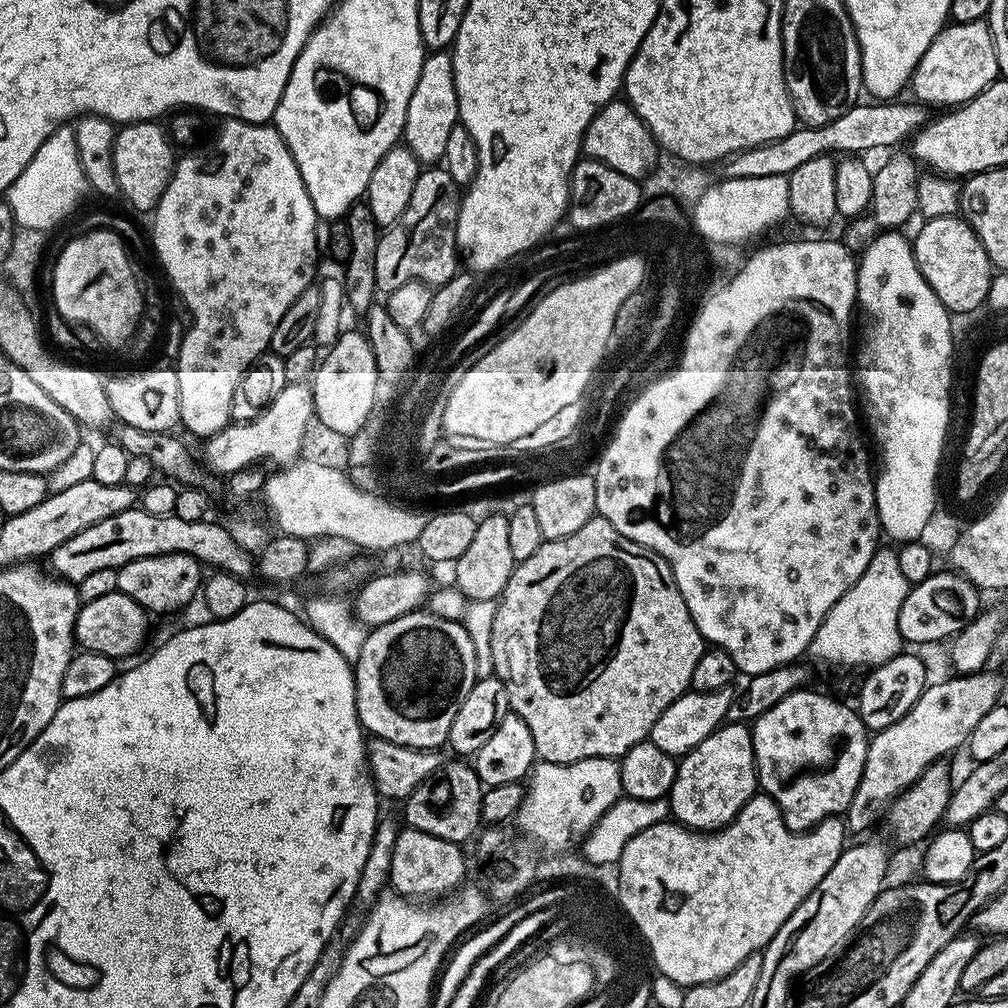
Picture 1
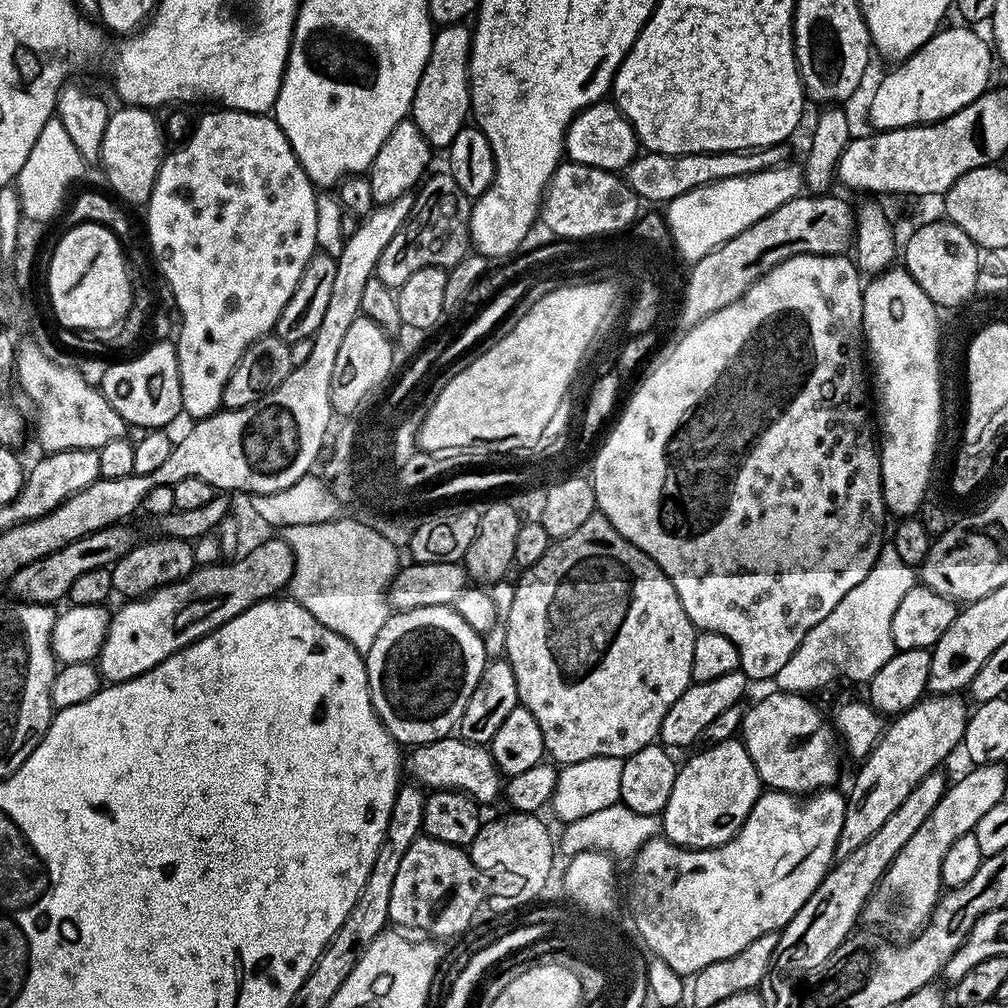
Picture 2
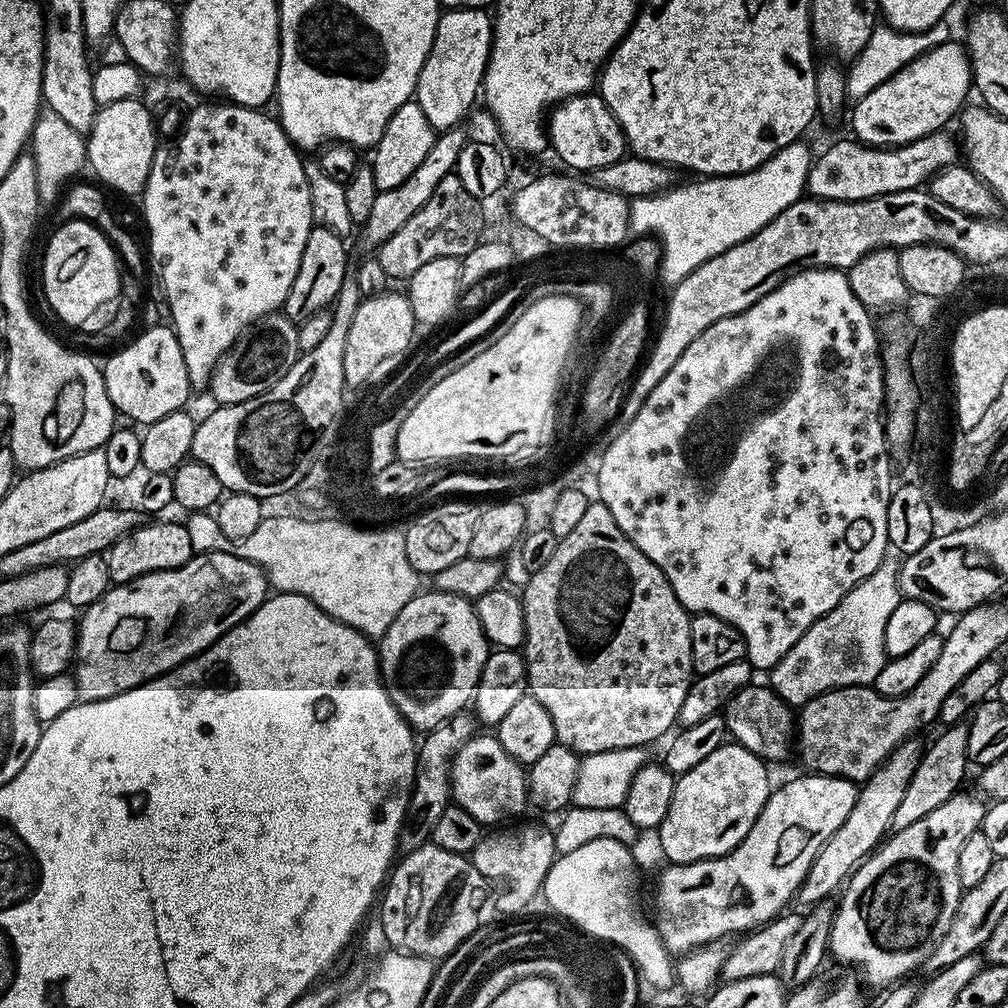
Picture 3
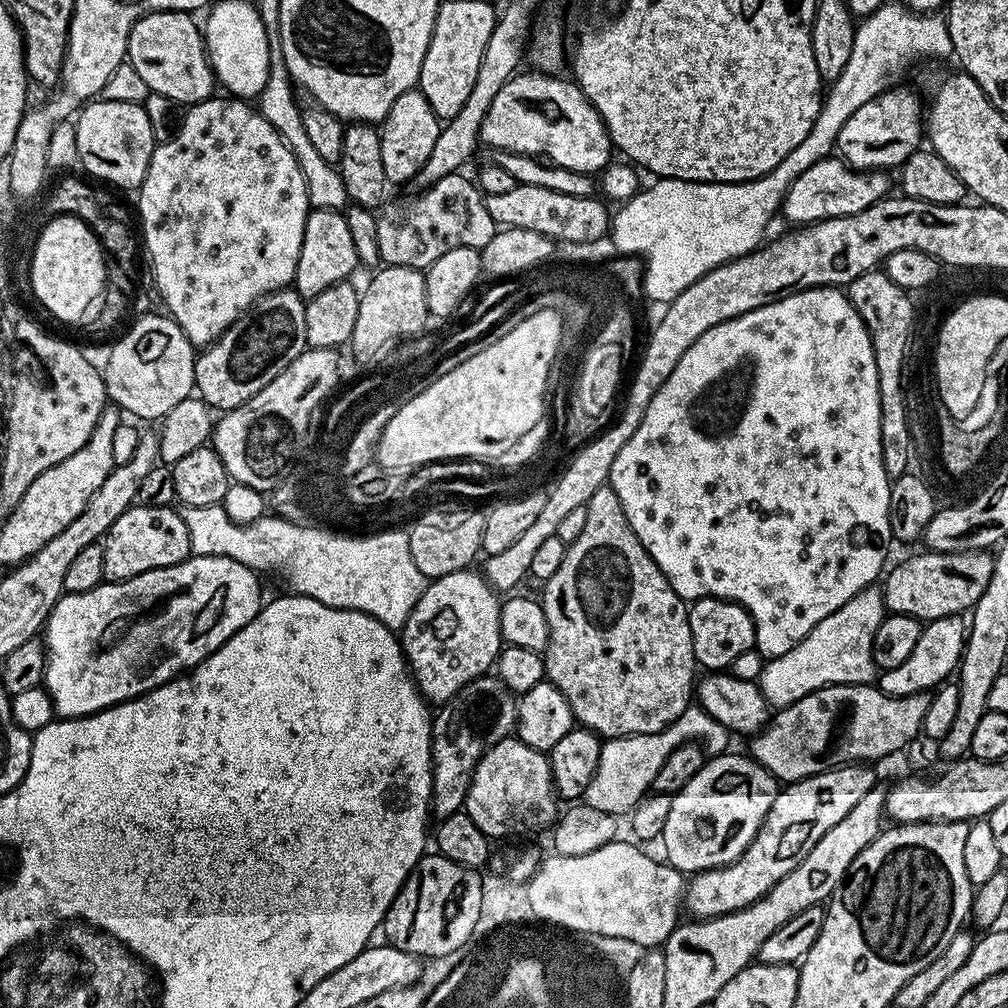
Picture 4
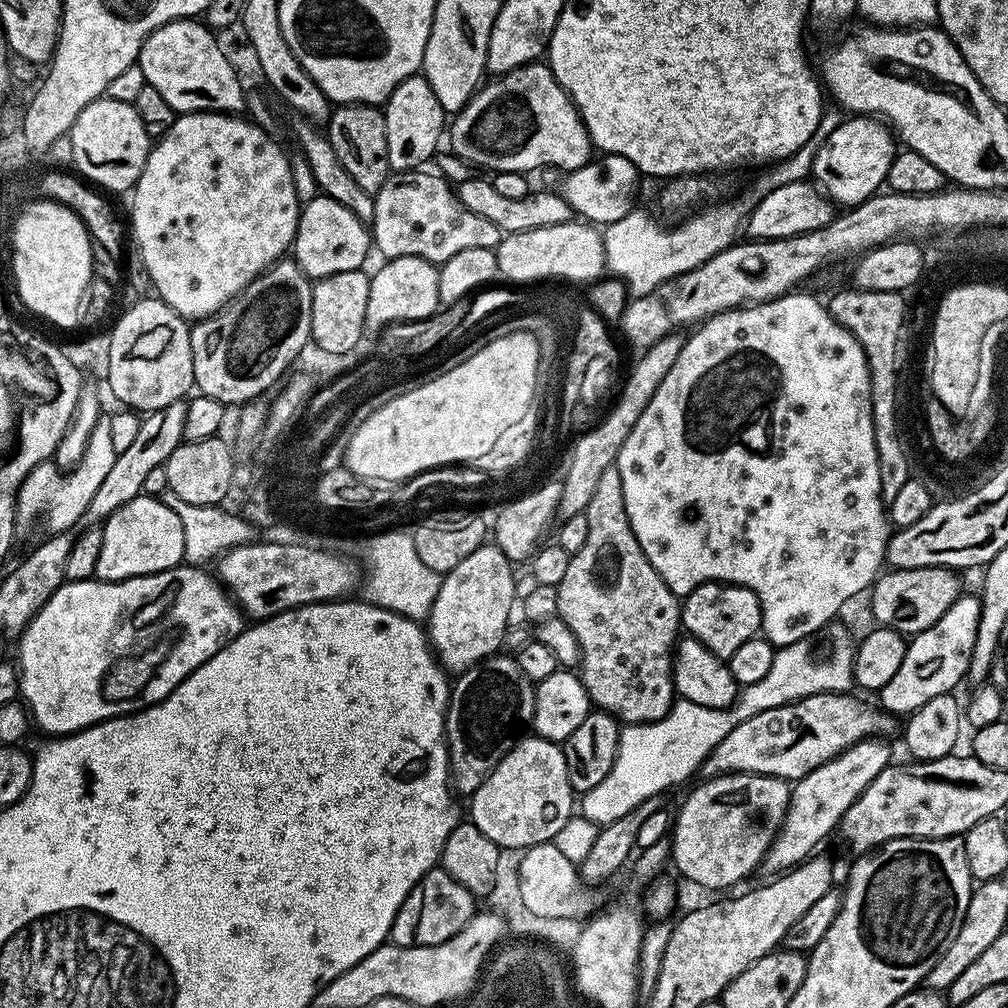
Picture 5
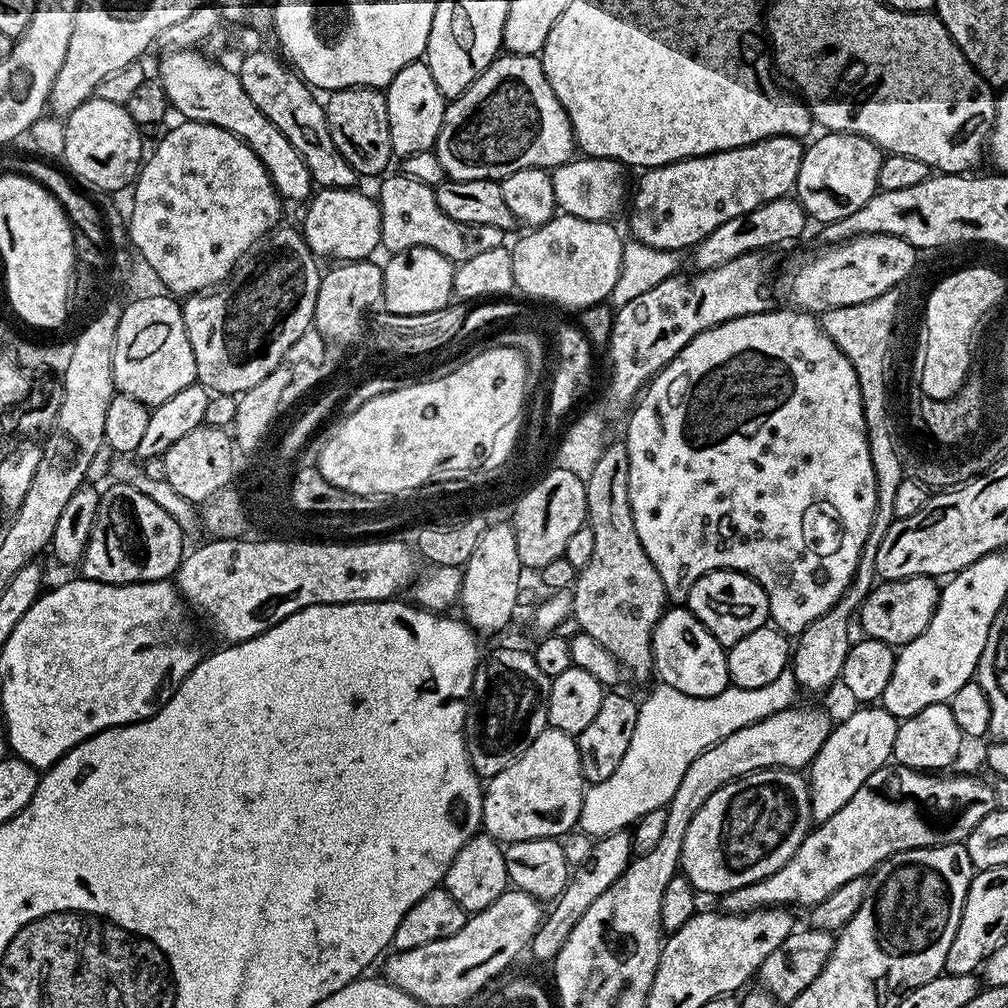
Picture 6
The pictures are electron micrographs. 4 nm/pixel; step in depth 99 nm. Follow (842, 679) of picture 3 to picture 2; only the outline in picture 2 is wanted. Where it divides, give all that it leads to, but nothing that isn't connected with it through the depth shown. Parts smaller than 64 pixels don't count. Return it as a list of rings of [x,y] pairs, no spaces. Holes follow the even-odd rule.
[[[891,542],[885,543],[866,578],[858,582],[858,586],[854,586],[854,590],[850,590],[850,594],[818,622],[818,626],[811,628],[806,638],[802,638],[798,650],[786,658],[786,666],[782,666],[778,677],[779,691],[812,694],[815,688],[824,688],[843,676],[861,682],[871,680],[898,651],[892,633],[894,610],[898,610],[898,602],[902,602],[917,584],[917,569],[902,562]]]

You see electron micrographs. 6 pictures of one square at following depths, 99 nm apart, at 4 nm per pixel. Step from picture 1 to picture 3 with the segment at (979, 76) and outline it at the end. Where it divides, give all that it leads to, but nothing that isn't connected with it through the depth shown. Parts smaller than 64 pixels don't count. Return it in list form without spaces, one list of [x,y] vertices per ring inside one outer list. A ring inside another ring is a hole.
[[[963,43],[939,44],[922,53],[898,74],[886,78],[882,86],[855,101],[851,135],[861,144],[874,148],[895,148],[909,144],[931,132],[941,131],[948,119],[965,107],[968,91],[973,91],[972,61]]]

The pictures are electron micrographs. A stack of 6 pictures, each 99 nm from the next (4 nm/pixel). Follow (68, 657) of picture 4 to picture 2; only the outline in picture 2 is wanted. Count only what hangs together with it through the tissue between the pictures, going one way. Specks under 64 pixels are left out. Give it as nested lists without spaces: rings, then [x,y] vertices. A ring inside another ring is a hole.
[[[283,538],[264,540],[253,552],[248,552],[245,556],[244,554],[245,552],[231,562],[217,562],[197,567],[184,580],[168,584],[164,588],[157,588],[155,592],[150,592],[147,596],[129,599],[117,612],[113,611],[108,622],[108,633],[98,657],[101,677],[114,684],[138,678],[166,658],[170,658],[178,650],[190,646],[204,636],[209,636],[214,629],[230,622],[230,618],[242,614],[259,600],[275,597],[287,589],[288,583],[292,581],[296,565],[296,559],[287,540]]]

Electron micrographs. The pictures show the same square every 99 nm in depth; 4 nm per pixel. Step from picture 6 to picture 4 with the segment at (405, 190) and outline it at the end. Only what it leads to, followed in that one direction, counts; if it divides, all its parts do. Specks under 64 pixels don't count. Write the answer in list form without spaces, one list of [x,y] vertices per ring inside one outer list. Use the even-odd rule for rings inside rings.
[[[460,172],[450,174],[415,194],[417,196],[409,200],[393,199],[379,209],[376,217],[378,250],[385,265],[426,270],[450,250],[484,248],[498,231],[494,218],[490,218],[490,210],[486,210],[484,193]]]

